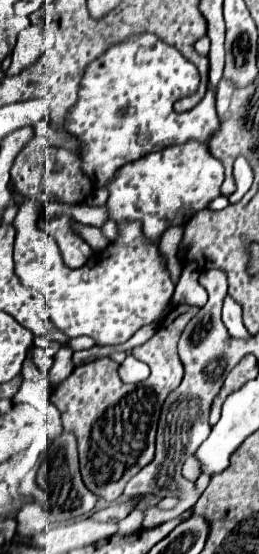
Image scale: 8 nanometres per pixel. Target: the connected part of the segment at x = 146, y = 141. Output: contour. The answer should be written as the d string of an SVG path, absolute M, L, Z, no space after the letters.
M136 35L118 45L112 45L104 55L92 61L82 77L78 103L70 109L70 115L64 123L64 129L76 135L82 141L82 169L90 173L94 181L106 185L106 181L120 169L122 165L140 159L148 151L164 149L170 145L184 145L188 141L208 143L210 137L220 129L220 119L214 105L214 93L208 89L204 101L190 109L188 113L178 115L172 105L185 96L193 94L200 83L197 67L189 62L172 45L160 41L154 35Z

